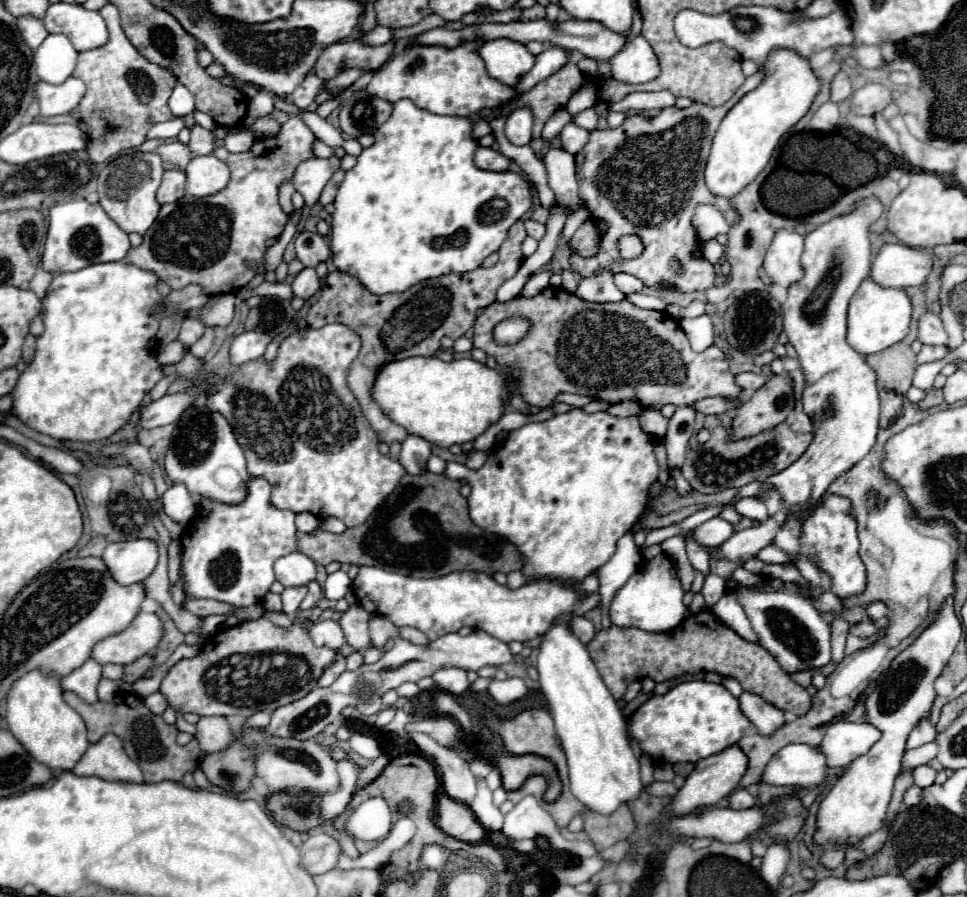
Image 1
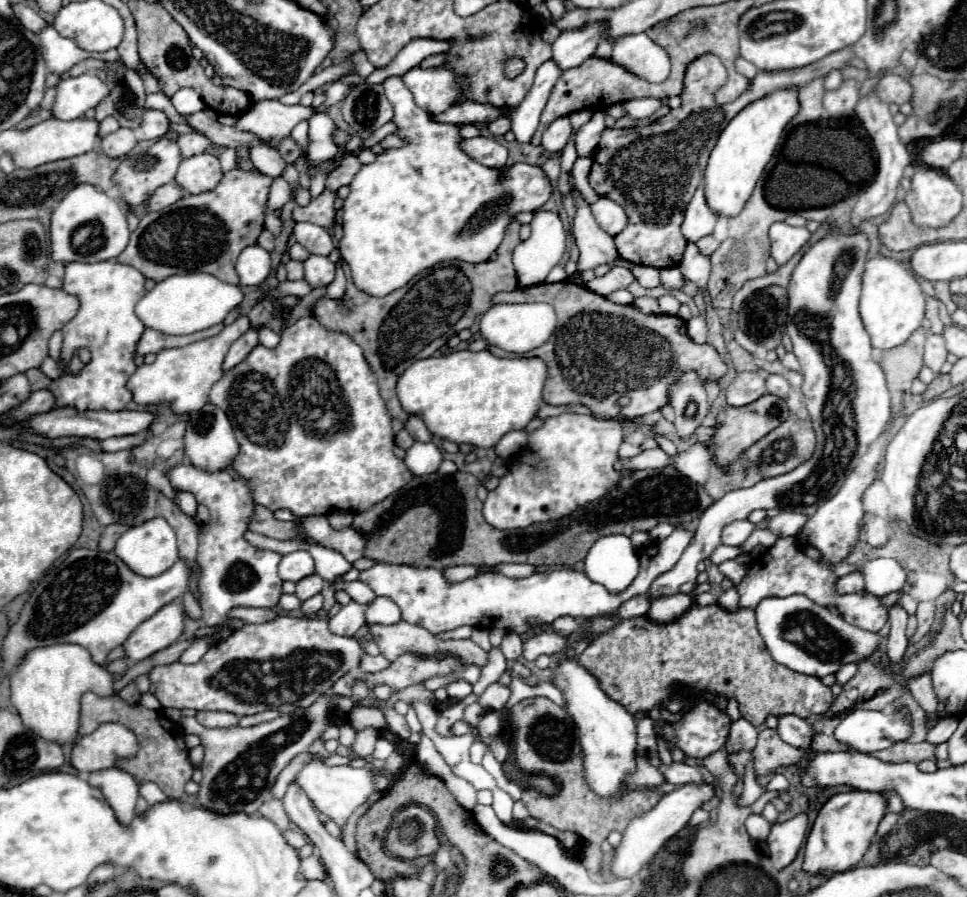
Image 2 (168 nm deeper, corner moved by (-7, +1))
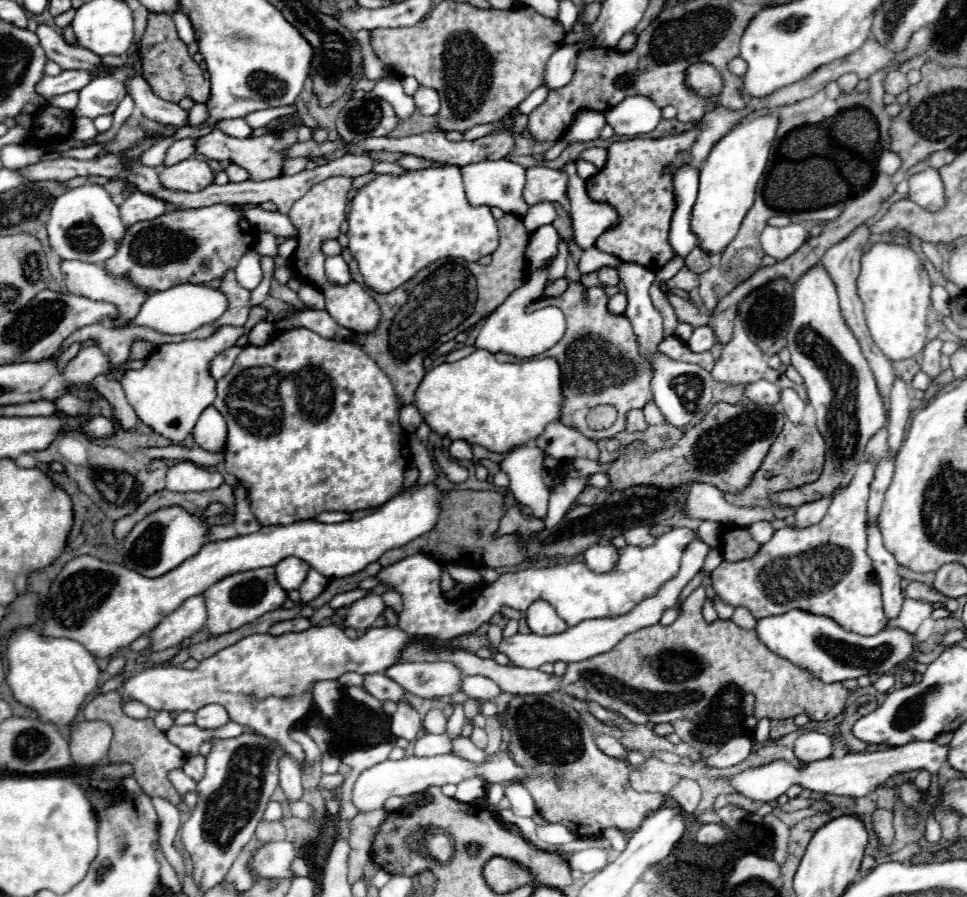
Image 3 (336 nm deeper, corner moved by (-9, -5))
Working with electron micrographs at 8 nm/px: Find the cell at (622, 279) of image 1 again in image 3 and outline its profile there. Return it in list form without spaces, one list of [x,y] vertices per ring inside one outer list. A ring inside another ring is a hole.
[[[600,268],[598,278],[600,278],[602,286],[618,286],[618,282],[620,282],[618,272],[614,268]]]

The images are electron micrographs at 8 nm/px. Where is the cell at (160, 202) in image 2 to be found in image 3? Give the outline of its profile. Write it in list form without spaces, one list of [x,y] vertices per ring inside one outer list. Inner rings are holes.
[[[136,190],[128,200],[120,204],[122,220],[130,226],[140,220],[154,220],[156,216],[162,216],[168,210],[168,204],[164,200],[158,200],[150,194],[144,194]]]

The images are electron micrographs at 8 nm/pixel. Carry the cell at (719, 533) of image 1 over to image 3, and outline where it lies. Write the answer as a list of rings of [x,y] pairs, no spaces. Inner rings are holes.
[[[754,522],[752,526],[748,526],[748,532],[750,532],[750,536],[752,536],[758,544],[766,544],[766,542],[772,538],[772,534],[774,534],[770,522]]]

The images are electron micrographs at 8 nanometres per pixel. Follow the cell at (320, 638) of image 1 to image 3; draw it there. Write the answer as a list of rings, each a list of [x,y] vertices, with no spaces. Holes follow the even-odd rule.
[[[368,594],[348,608],[344,626],[354,630],[368,630],[374,624],[374,620],[384,612],[384,608],[386,604],[382,602],[382,596]]]

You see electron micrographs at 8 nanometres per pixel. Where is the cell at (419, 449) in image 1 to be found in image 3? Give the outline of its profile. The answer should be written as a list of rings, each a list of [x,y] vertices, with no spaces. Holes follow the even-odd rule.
[[[414,404],[404,406],[402,412],[400,412],[400,426],[402,426],[408,434],[414,434],[420,424],[422,424],[422,416],[420,416],[420,412],[414,408]]]

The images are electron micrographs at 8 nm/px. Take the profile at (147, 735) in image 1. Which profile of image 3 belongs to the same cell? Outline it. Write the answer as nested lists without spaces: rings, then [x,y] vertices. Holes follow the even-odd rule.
[[[106,692],[106,694],[96,694],[84,708],[84,718],[86,720],[104,720],[112,726],[114,730],[114,740],[108,752],[108,762],[110,764],[130,764],[132,766],[132,778],[142,786],[142,790],[148,796],[162,796],[172,804],[180,804],[182,796],[176,792],[172,782],[168,780],[168,774],[172,770],[178,770],[184,766],[186,754],[172,744],[162,730],[154,726],[152,718],[144,720],[134,720],[122,712],[120,704],[120,692]]]

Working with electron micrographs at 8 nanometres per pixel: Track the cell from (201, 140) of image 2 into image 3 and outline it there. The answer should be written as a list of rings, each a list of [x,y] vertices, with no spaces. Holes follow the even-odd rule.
[[[216,130],[216,132],[196,140],[196,152],[206,156],[208,160],[218,160],[218,162],[230,160],[230,162],[246,168],[250,172],[252,180],[268,180],[268,178],[278,178],[282,174],[284,160],[280,160],[280,156],[276,156],[276,148],[280,148],[280,144],[292,144],[292,140],[296,140],[296,130],[284,130],[282,138],[278,138],[278,140],[272,134],[240,140],[240,138],[232,138],[232,136],[226,136]]]

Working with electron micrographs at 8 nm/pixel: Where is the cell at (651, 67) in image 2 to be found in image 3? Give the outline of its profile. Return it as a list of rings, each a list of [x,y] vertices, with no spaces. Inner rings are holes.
[[[628,32],[628,34],[624,34],[622,40],[618,42],[616,50],[618,50],[618,52],[632,52],[634,46],[636,46],[636,40],[638,40],[638,34],[636,34],[636,32]]]

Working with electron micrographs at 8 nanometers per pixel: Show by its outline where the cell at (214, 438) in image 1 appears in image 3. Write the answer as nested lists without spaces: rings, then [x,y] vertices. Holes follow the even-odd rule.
[[[208,406],[198,418],[192,436],[202,450],[222,452],[226,448],[226,436],[228,436],[226,420],[214,406]]]

